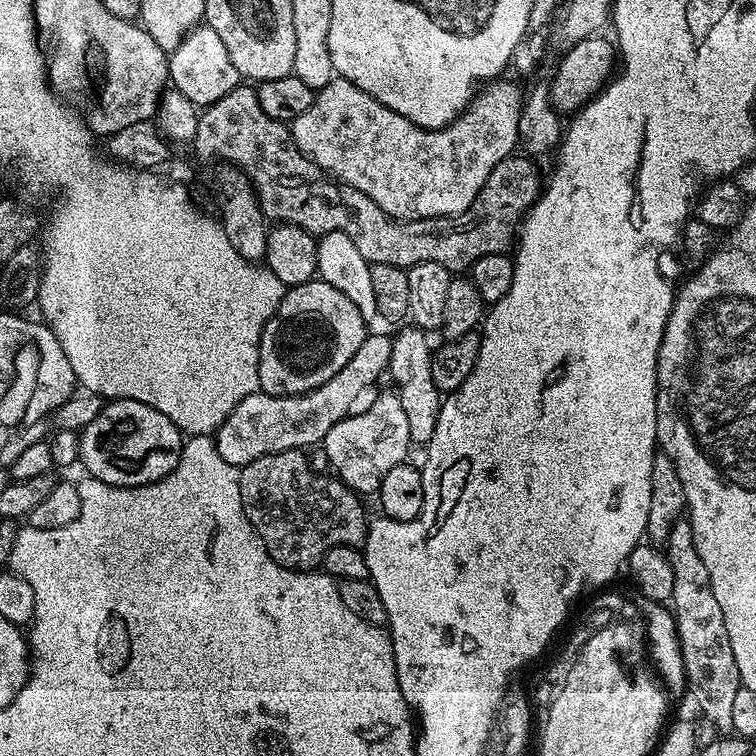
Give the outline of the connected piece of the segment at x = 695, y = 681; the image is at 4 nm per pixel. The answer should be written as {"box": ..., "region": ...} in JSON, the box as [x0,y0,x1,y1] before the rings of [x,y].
{"box":[666,518,742,733],"region":[[[682,518],[674,522],[666,541],[666,555],[674,570],[670,609],[676,619],[687,691],[690,694],[692,691],[692,700],[700,707],[699,715],[709,719],[717,733],[731,733],[734,697],[742,687],[738,662],[734,662],[734,650],[730,647],[730,634],[726,634],[722,606],[718,606],[718,598],[714,598],[714,590],[710,586],[710,570],[706,570],[706,562],[702,562],[696,549],[691,520]]]}

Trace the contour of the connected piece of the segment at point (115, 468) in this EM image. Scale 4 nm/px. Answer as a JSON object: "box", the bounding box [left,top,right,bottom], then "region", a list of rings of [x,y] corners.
{"box":[79,399,184,485],"region":[[[120,399],[105,403],[101,410],[84,429],[80,430],[79,438],[79,463],[83,465],[89,477],[106,482],[107,485],[134,485],[152,484],[165,477],[176,468],[183,451],[184,436],[174,422],[156,410],[148,403],[138,402],[134,399]]]}

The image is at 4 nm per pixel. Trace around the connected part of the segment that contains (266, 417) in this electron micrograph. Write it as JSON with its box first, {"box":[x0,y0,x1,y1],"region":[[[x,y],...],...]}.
{"box":[214,333,391,466],"region":[[[369,333],[354,352],[354,357],[322,386],[296,396],[266,395],[258,390],[242,398],[242,402],[230,410],[226,422],[222,422],[222,426],[214,433],[218,454],[222,454],[226,462],[243,466],[266,454],[290,449],[299,451],[306,446],[312,448],[323,443],[326,434],[338,422],[366,412],[370,402],[367,389],[385,375],[391,350],[391,337],[388,334]]]}

